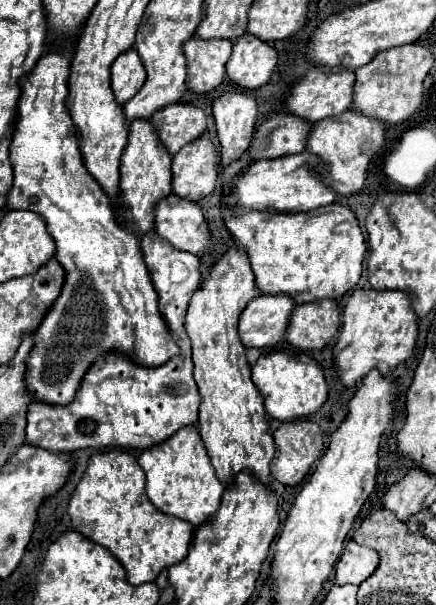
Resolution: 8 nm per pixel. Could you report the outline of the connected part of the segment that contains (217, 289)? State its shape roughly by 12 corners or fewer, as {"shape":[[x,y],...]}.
{"shape":[[231,248],[185,328],[217,478],[269,482],[275,442],[237,322],[255,298]]}

